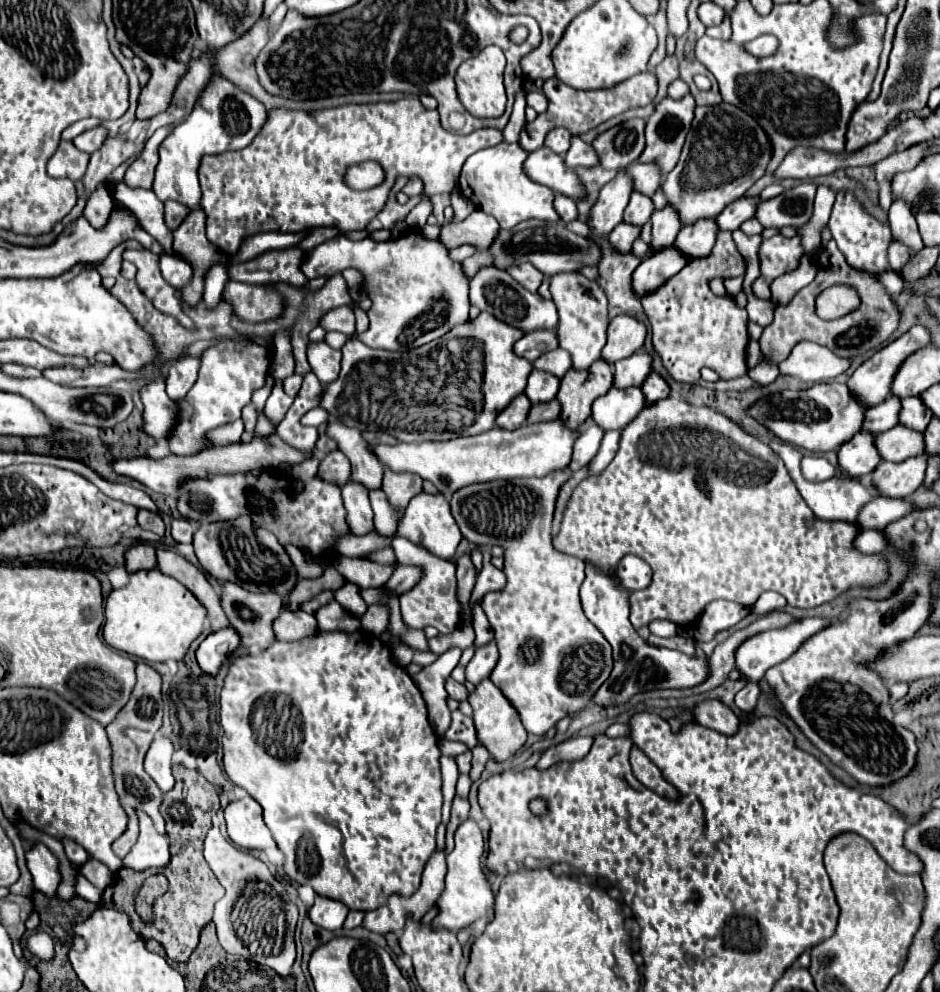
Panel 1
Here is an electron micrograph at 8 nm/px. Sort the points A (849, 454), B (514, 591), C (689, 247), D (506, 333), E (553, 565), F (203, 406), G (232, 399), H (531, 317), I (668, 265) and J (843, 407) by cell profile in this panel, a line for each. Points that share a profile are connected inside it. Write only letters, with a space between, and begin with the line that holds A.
A
B E
C
D
F G
H
I
J

